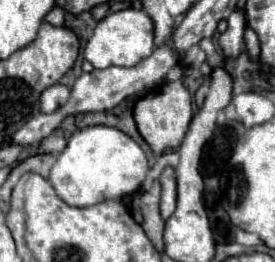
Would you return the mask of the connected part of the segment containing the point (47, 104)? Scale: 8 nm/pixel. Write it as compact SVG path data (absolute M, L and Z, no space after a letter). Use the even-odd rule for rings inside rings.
M52 85L48 87L40 97L40 107L44 113L56 111L60 105L64 105L70 97L70 89L66 85Z

